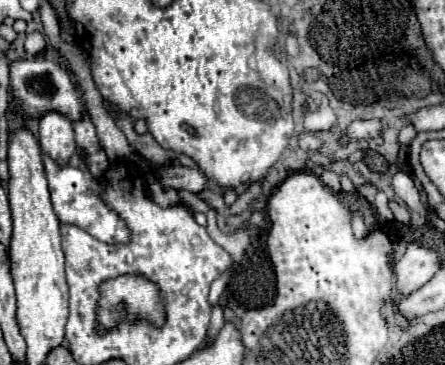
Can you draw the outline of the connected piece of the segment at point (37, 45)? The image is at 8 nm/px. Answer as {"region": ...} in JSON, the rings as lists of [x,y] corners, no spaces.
{"region":[[[32,31],[32,33],[28,33],[28,37],[26,37],[26,43],[24,43],[24,47],[26,47],[26,53],[28,55],[36,55],[36,53],[40,53],[42,49],[44,49],[44,35],[42,33],[38,33],[38,31]]]}

